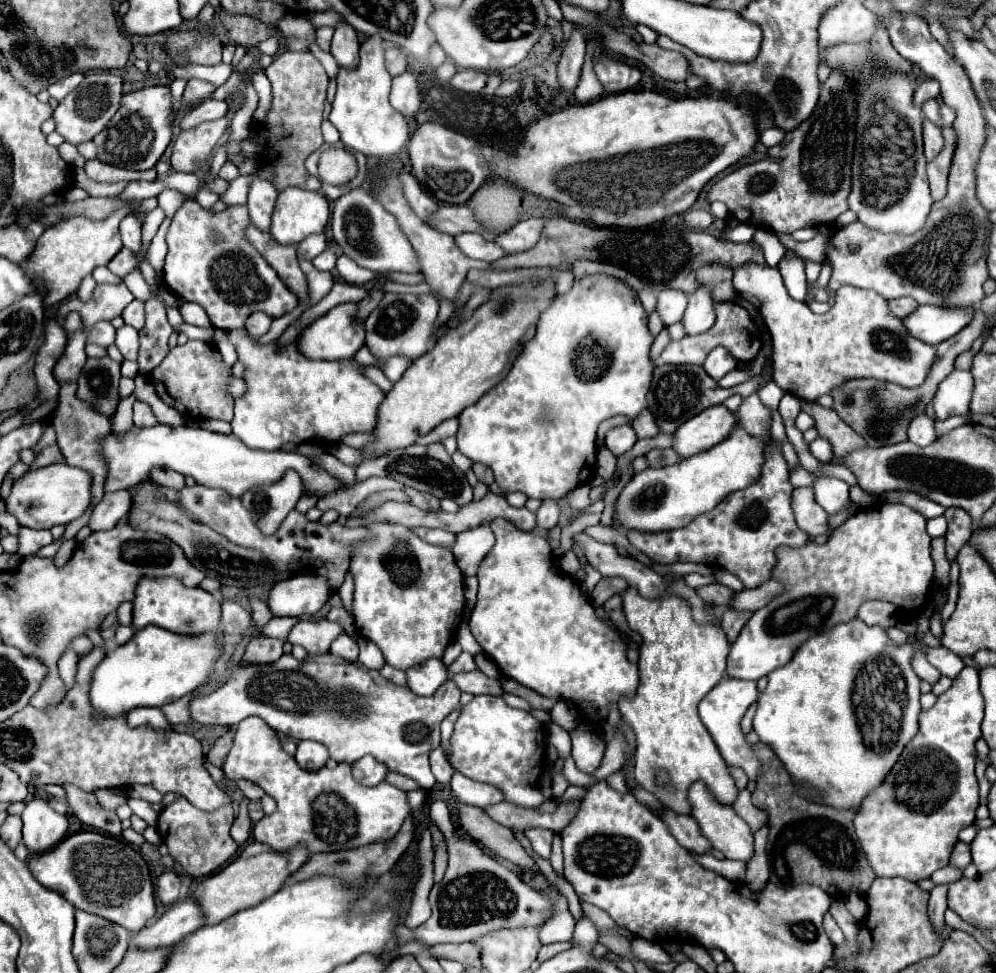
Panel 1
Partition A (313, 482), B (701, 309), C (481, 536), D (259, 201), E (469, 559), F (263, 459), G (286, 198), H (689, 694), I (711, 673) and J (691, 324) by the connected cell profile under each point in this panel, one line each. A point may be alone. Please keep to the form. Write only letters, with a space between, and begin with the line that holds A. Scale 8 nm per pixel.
A F
B J
C E
D
G
H I

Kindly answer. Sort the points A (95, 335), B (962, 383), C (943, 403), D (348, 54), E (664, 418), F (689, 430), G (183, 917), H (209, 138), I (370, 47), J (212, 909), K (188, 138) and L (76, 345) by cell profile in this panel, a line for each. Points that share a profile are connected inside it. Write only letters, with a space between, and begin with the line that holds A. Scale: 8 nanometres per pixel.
A
B C
D
E
F
G
H K
I
J
L

